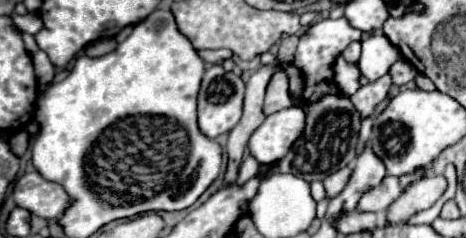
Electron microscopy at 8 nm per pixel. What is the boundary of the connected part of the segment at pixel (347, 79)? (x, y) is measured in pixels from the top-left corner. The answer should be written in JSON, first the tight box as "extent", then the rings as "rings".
{"extent":[331,56,361,94],"rings":[[[337,56],[331,68],[333,68],[333,82],[337,84],[337,88],[341,92],[355,94],[361,88],[361,84],[359,84],[359,78],[361,78],[359,64],[351,64],[343,56]]]}

